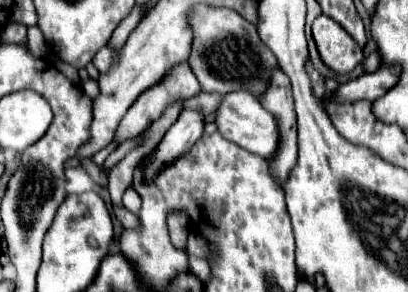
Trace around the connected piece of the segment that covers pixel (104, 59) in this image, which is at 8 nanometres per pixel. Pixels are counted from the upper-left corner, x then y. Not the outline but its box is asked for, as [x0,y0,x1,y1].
[92,45,114,71]

